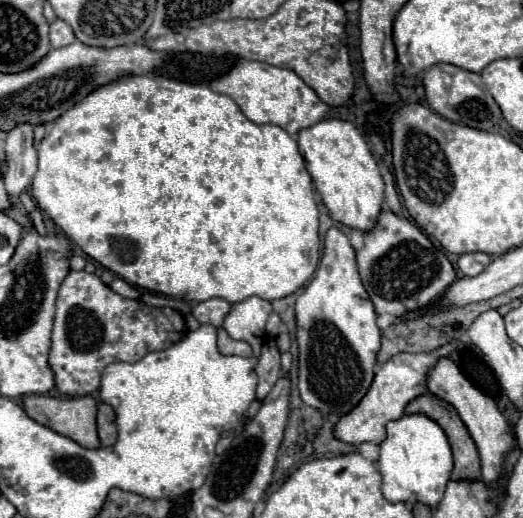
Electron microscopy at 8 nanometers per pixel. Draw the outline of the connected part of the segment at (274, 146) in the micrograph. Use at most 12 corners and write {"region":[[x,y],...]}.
{"region":[[126,76],[32,198],[126,282],[272,302],[312,278],[298,142]]}

